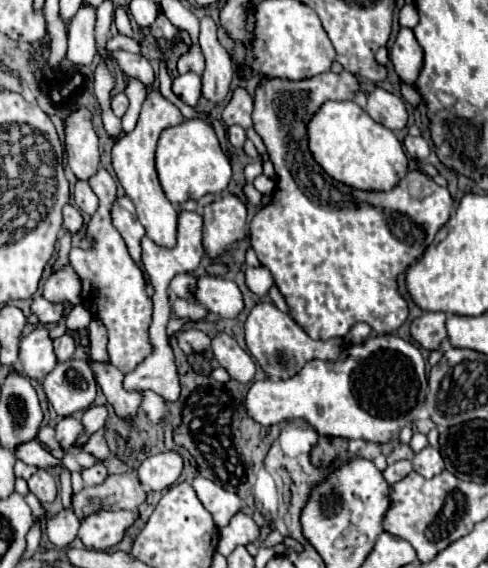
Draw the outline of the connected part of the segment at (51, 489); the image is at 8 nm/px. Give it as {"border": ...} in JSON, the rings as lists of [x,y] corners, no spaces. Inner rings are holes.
{"border":[[[37,470],[29,480],[29,490],[45,504],[45,502],[51,502],[57,494],[57,484],[55,480],[51,478],[51,474],[47,470]]]}

